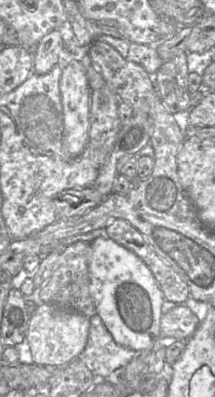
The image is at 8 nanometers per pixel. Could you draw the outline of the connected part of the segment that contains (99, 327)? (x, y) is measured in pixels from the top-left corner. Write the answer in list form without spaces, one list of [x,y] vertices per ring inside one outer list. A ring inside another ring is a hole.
[[[98,314],[90,318],[90,329],[86,347],[79,358],[98,377],[107,377],[116,369],[125,368],[139,353],[115,342]]]

